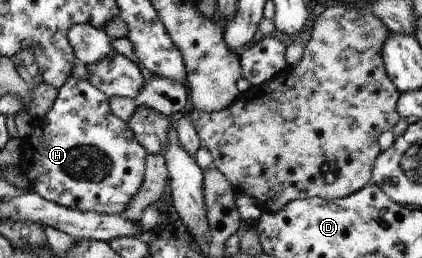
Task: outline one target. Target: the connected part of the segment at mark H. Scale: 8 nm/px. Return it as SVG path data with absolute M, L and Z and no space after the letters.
M71 76L67 79L67 83L58 90L57 99L55 99L51 109L42 117L37 117L33 120L33 129L29 137L24 139L22 143L22 156L20 167L23 169L25 178L29 180L31 190L33 190L39 197L43 197L47 201L58 203L61 207L68 207L71 209L78 209L82 212L97 212L100 214L122 214L123 211L130 206L134 197L142 189L142 183L145 181L147 152L146 148L142 146L134 135L133 129L126 120L119 119L114 112L109 109L109 99L107 94L99 91L98 87L93 87L89 80L76 79Z

